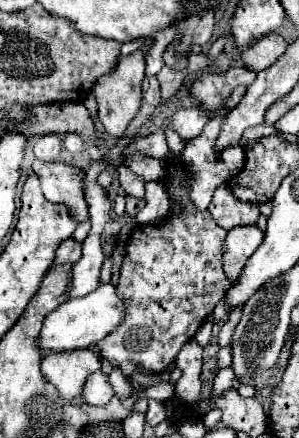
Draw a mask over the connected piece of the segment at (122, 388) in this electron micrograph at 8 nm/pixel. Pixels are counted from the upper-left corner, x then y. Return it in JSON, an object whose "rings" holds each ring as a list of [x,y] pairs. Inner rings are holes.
{"rings":[[[113,367],[113,373],[109,375],[109,383],[111,383],[111,387],[113,387],[115,397],[119,397],[121,401],[125,401],[125,399],[131,397],[131,383],[129,383],[127,377],[123,377],[123,375],[119,373],[117,367]]]}

